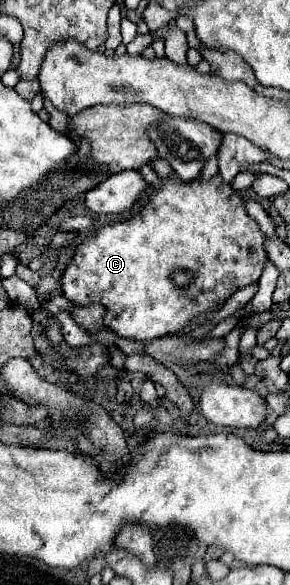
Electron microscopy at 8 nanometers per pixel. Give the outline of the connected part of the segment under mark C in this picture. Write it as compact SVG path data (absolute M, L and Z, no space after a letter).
M221 176L191 182L175 182L169 178L149 196L139 212L105 224L97 234L77 246L73 262L61 280L63 296L77 306L103 304L107 308L105 324L117 336L139 342L161 338L211 312L217 302L227 300L235 290L255 284L267 258L263 244L265 234L259 230L257 220L245 212L241 196L233 192Z

